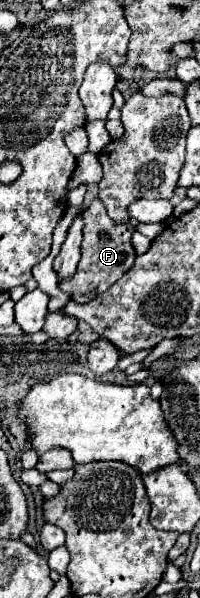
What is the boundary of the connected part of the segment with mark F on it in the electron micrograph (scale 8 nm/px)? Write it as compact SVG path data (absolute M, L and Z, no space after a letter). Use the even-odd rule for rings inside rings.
M93 199L91 205L81 213L83 217L83 243L81 243L81 261L77 265L77 271L71 279L61 283L61 289L71 295L75 303L89 303L97 295L105 293L123 273L127 273L133 267L135 261L135 249L131 245L131 227L115 227L115 223L109 219L105 205L101 205L99 199Z

